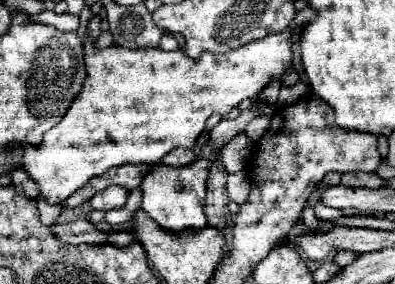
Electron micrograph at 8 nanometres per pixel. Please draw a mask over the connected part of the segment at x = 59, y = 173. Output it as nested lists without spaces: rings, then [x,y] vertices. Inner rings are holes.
[[[291,28],[227,54],[205,52],[199,60],[191,60],[181,50],[165,52],[161,48],[97,48],[95,40],[91,40],[89,32],[85,32],[85,86],[73,100],[73,106],[67,110],[65,118],[47,132],[47,140],[41,142],[41,146],[23,146],[21,168],[37,184],[39,194],[49,204],[61,204],[89,178],[103,174],[113,166],[159,162],[175,148],[193,148],[205,130],[209,116],[227,114],[241,100],[257,98],[271,78],[283,76],[283,72],[291,66],[291,60]]]

